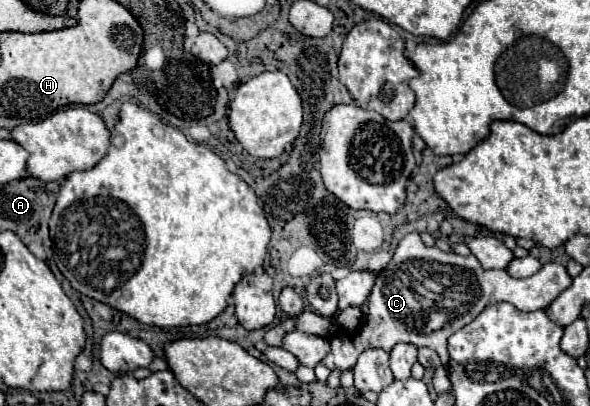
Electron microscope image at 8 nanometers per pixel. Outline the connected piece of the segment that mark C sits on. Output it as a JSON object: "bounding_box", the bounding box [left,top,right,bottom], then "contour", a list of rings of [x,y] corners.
{"bounding_box":[322,233,572,373],"contour":[[[408,233],[398,243],[392,261],[376,277],[364,323],[350,331],[350,337],[346,333],[330,337],[330,351],[322,365],[330,371],[344,373],[356,365],[356,359],[366,349],[392,351],[396,343],[410,343],[434,349],[442,365],[448,367],[448,337],[470,323],[488,305],[508,301],[520,311],[538,311],[548,307],[570,283],[572,277],[566,267],[558,263],[542,265],[532,277],[514,279],[504,269],[482,269],[474,255],[462,257],[440,251],[438,247],[426,247],[418,233]]]}

